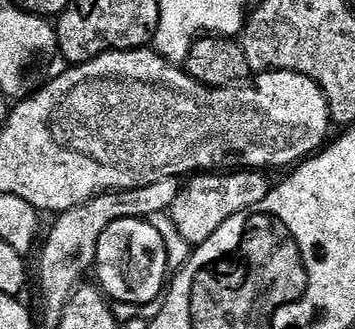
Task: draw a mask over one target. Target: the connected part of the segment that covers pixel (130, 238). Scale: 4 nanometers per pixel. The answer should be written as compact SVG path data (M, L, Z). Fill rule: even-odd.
M119 219L111 223L111 227L107 227L107 231L103 231L99 239L96 273L96 284L103 290L106 298L114 302L122 301L125 305L149 305L153 300L156 302L167 289L167 278L171 273L167 243L148 219Z

